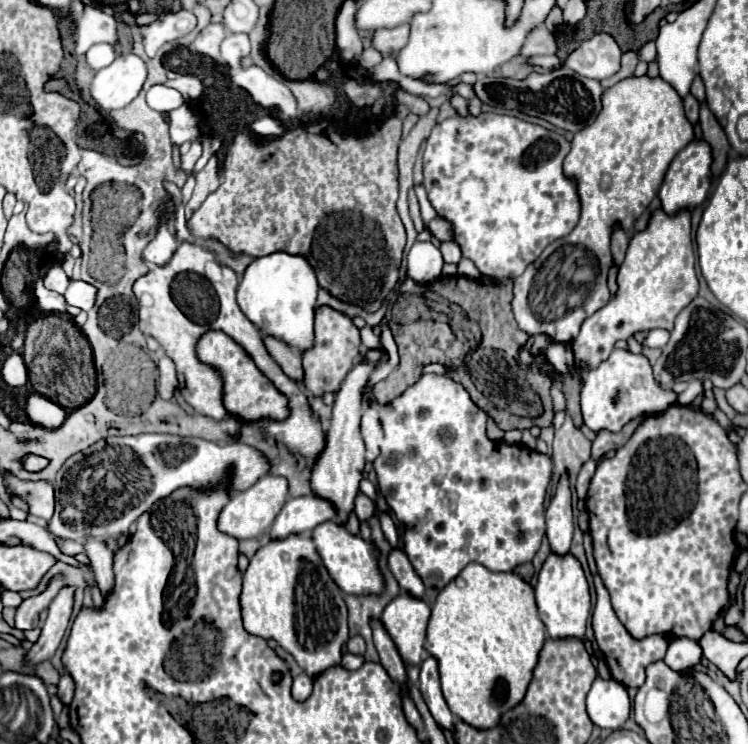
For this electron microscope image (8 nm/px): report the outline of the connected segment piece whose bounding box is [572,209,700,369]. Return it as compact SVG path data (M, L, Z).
M656 209L650 215L650 225L642 233L630 237L626 257L618 269L618 293L610 299L602 311L596 311L584 321L580 335L572 343L576 365L584 369L594 369L614 349L614 343L628 339L636 331L650 329L674 329L674 319L678 313L698 297L700 283L696 275L696 257L690 237L690 211L682 209L678 213L664 213Z

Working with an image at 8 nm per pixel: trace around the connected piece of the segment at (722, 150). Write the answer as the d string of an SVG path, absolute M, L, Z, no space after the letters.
M706 101L700 103L700 127L702 127L704 139L712 145L712 151L714 151L712 173L714 173L714 177L718 177L722 173L724 165L726 165L726 157L730 153L730 143L728 143L728 137L726 137L724 129L716 121L716 117L710 113Z

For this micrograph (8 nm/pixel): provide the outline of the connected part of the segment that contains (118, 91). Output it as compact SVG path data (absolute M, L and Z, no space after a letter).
M118 55L108 67L96 73L90 93L100 109L122 109L140 93L144 79L146 63L138 55Z

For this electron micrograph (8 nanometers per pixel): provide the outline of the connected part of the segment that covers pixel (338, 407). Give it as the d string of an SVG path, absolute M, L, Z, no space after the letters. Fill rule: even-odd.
M366 349L364 359L348 371L348 375L334 399L330 427L326 431L326 445L324 445L322 453L318 453L318 461L314 461L314 465L312 465L312 477L310 477L312 489L316 495L320 495L336 505L338 523L344 523L348 513L354 509L354 497L356 497L358 485L362 481L362 471L364 471L364 463L366 463L364 461L364 441L360 435L360 419L362 419L362 411L364 411L364 389L368 385L370 373L384 359L386 359L384 349Z

